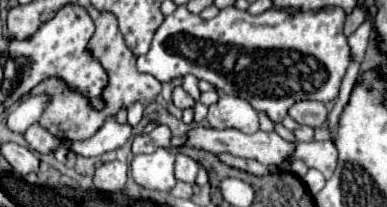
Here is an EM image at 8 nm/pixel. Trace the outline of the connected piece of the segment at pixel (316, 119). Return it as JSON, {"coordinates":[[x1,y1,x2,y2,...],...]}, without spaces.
{"coordinates":[[302,100,302,102,296,102,288,116,292,120,296,120,298,124,306,124,306,126,312,126,312,128,318,128,326,122,326,116,328,116,328,110,322,102,310,102,310,100]]}

